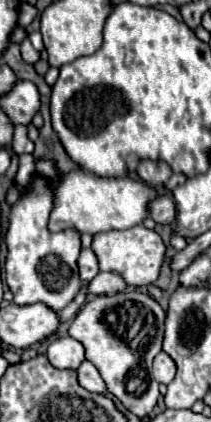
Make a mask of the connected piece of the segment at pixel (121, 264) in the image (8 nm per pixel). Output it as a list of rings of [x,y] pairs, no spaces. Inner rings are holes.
[[[143,224],[129,230],[111,230],[93,236],[93,252],[99,258],[99,268],[103,272],[121,274],[131,286],[149,286],[159,278],[161,266],[165,262],[165,244],[155,230],[147,230]]]

